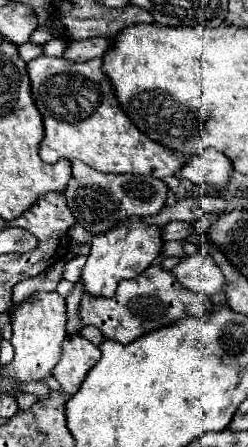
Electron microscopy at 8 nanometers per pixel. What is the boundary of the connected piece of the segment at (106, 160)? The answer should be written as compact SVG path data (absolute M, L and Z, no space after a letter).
M40 55L26 65L32 83L32 99L44 119L44 139L40 157L54 165L60 159L80 159L100 173L136 173L150 177L170 177L186 165L180 151L172 151L150 141L122 113L110 81L100 71L100 59L68 63L62 57Z

